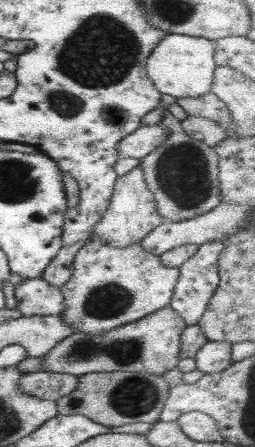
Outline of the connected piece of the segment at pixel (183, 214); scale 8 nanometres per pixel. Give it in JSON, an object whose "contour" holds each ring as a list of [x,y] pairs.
{"contour":[[[164,109],[160,124],[168,129],[167,139],[140,160],[147,187],[154,195],[157,211],[163,221],[178,222],[203,215],[221,203],[218,155],[214,148],[202,141],[189,137],[182,128],[181,121]]]}

